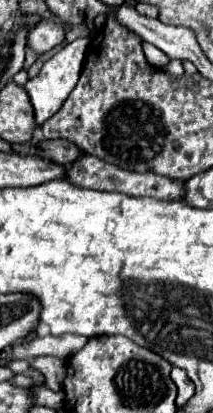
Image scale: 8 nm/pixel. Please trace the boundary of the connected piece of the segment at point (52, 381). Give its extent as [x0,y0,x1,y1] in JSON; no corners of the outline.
[29,356,67,392]

